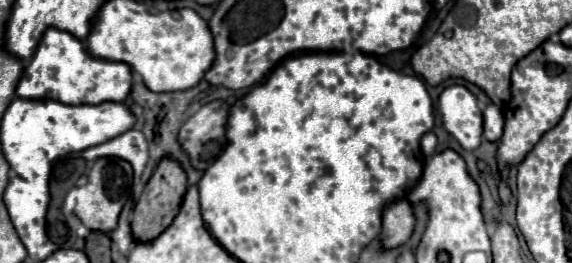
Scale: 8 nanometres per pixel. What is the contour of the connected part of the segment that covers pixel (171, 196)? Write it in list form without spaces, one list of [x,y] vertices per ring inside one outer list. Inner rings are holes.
[[[162,159],[158,163],[158,167],[154,169],[150,181],[144,187],[144,193],[140,197],[140,201],[134,207],[134,217],[132,217],[132,233],[138,241],[152,241],[156,239],[170,223],[172,219],[178,215],[180,203],[184,199],[186,193],[186,173],[180,167],[178,161],[174,159]]]

